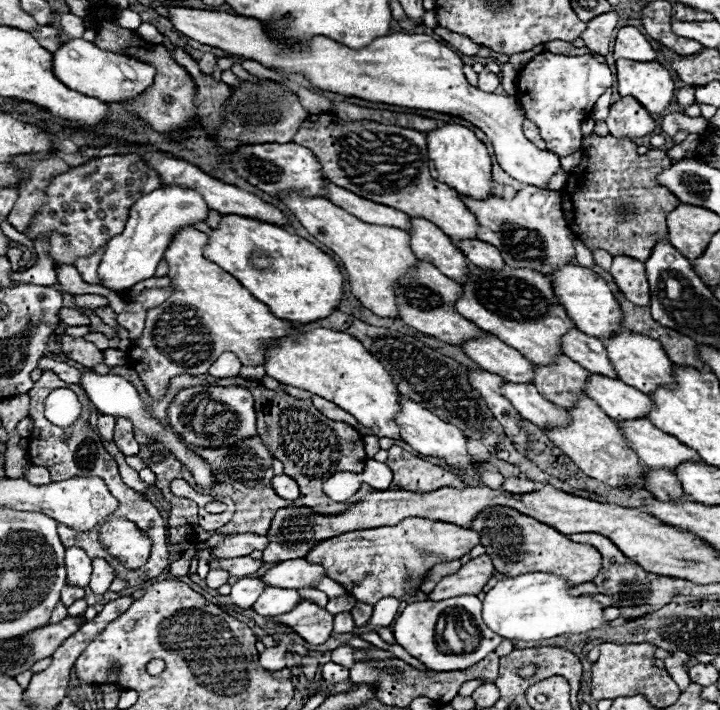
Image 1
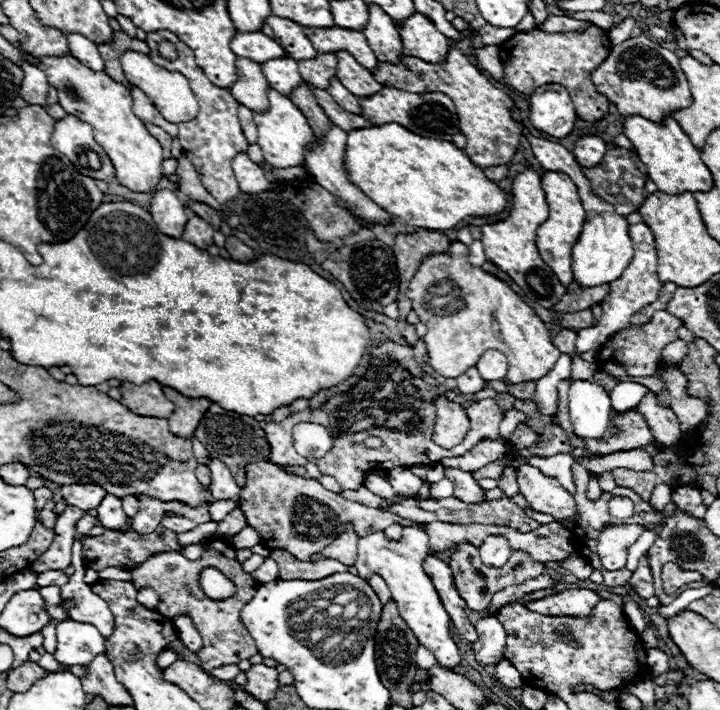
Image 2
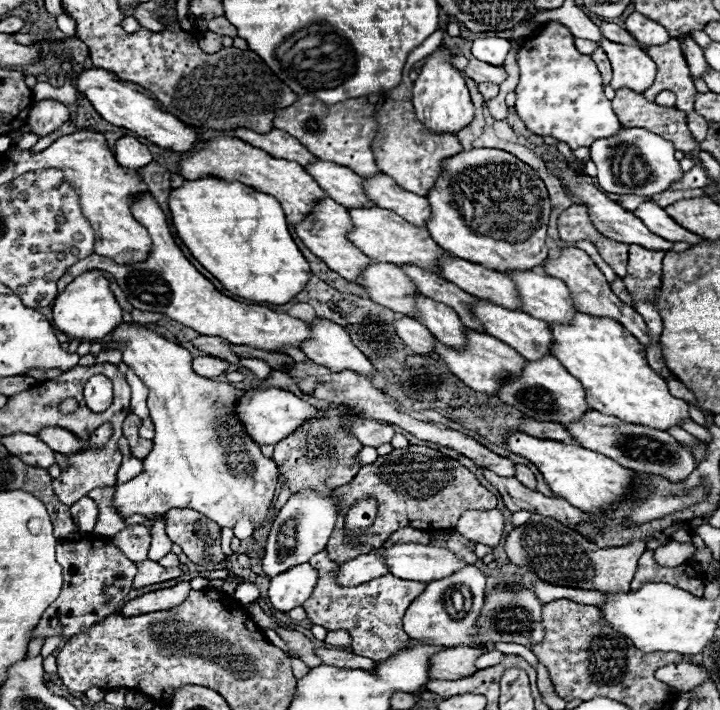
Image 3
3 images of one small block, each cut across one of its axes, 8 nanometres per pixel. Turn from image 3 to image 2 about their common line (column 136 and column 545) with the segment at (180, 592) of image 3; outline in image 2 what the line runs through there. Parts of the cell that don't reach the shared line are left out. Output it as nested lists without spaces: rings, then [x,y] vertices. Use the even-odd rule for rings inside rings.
[[[570,588],[554,596],[546,596],[542,600],[528,602],[526,606],[532,612],[548,614],[548,616],[590,616],[600,596],[586,588]]]

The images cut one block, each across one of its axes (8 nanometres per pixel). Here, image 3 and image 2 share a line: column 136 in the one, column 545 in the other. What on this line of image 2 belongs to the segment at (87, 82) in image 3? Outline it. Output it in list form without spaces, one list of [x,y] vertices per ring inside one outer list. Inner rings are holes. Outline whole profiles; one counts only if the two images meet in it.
[[[544,84],[530,96],[530,124],[542,134],[566,138],[576,122],[570,94],[560,84]]]

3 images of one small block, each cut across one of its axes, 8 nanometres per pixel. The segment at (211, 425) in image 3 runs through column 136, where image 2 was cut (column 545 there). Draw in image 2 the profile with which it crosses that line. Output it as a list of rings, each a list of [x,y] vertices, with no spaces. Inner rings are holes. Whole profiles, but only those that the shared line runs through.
[[[452,242],[450,256],[424,258],[416,276],[410,280],[406,296],[412,300],[414,312],[420,316],[420,322],[428,326],[428,334],[424,336],[428,350],[428,364],[436,370],[436,374],[444,378],[460,376],[470,366],[475,366],[484,350],[496,348],[508,356],[509,367],[506,375],[508,382],[512,384],[536,382],[554,368],[556,360],[562,354],[552,344],[546,324],[536,316],[536,312],[530,306],[526,306],[520,300],[520,296],[506,282],[468,262],[468,246],[462,242]],[[534,466],[518,468],[520,494],[526,498],[532,510],[552,514],[554,518],[572,518],[576,512],[574,498],[562,488],[556,478],[544,476]]]

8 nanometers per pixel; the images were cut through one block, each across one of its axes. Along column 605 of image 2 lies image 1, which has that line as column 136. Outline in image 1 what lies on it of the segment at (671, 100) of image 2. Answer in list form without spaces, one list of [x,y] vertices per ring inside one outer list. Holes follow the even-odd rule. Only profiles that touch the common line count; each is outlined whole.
[[[82,38],[64,42],[58,48],[58,52],[52,54],[52,70],[54,70],[54,76],[62,84],[70,86],[70,90],[82,92],[82,94],[98,98],[102,102],[128,100],[132,96],[138,96],[140,92],[144,92],[154,82],[154,68],[150,64],[144,64],[130,56],[100,50],[98,46],[94,46],[92,42],[86,42]]]

